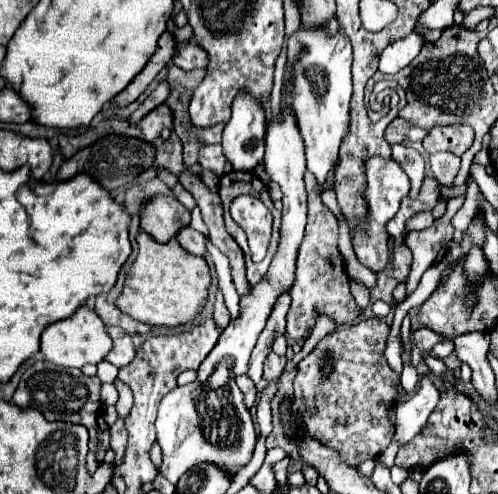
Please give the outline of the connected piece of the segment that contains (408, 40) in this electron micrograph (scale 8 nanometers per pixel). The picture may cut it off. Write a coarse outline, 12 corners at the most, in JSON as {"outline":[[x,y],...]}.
{"outline":[[418,30],[392,42],[380,56],[380,70],[396,74],[426,44]]}

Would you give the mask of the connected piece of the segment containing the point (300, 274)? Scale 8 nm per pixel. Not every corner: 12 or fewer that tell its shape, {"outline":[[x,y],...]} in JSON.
{"outline":[[306,172],[308,224],[296,258],[286,334],[306,340],[318,316],[350,324],[360,308],[338,248],[326,186]]}

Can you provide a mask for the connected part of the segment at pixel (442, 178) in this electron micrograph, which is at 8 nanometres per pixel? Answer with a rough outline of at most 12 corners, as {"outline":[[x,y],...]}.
{"outline":[[448,152],[430,156],[438,182],[452,186],[460,156]]}

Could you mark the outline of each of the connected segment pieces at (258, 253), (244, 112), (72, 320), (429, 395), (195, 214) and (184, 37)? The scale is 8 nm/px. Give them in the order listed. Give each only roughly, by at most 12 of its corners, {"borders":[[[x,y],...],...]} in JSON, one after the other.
{"borders":[[[238,196],[230,214],[248,236],[252,260],[270,244],[270,210],[254,196]],[[240,92],[222,136],[234,170],[264,158],[264,104]],[[88,306],[50,324],[44,358],[60,366],[98,364],[112,350]],[[420,380],[396,408],[396,440],[410,442],[436,408],[440,390]],[[196,206],[189,226],[209,238],[208,228]],[[172,18],[168,21],[167,31],[174,34],[177,42],[186,42],[193,37],[189,24],[178,28]]]}

